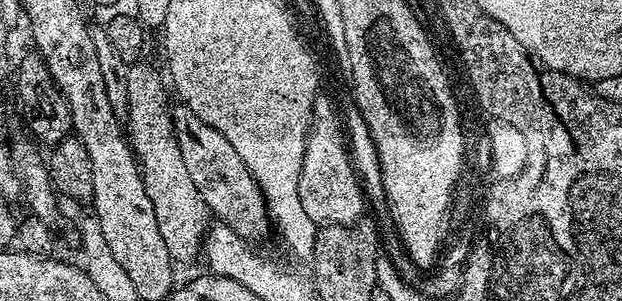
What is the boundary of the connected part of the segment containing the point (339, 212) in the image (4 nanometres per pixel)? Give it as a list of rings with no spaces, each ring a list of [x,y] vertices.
[[[323,96],[316,97],[311,109],[311,129],[307,131],[305,156],[299,173],[299,195],[301,208],[305,208],[305,216],[309,216],[311,222],[319,226],[350,226],[364,217],[365,190],[353,165],[344,119],[336,103],[331,102]]]

